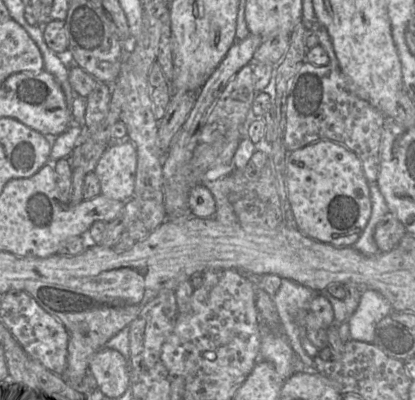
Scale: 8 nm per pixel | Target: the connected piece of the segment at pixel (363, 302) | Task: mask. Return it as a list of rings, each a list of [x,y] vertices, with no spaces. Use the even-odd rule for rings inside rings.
[[[364,290],[357,309],[347,319],[350,340],[373,343],[376,325],[393,311],[379,292]]]

